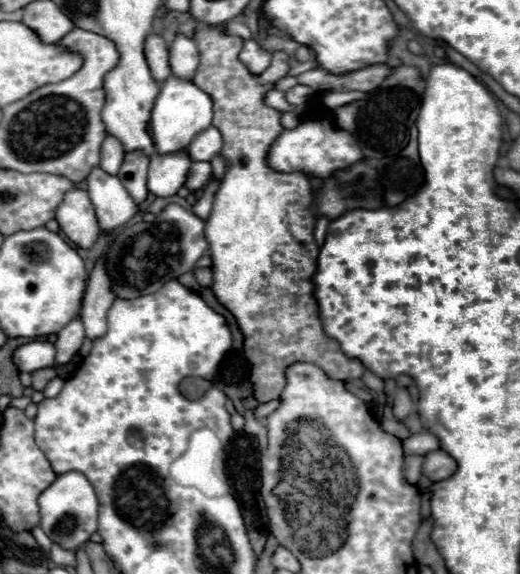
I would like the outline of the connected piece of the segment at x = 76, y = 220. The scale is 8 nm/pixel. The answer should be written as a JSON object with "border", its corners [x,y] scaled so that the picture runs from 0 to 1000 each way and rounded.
{"border":[[[140,329],[125,340],[121,354],[110,361],[110,389],[129,416],[160,434],[171,434],[190,413],[187,378],[167,333]]]}

